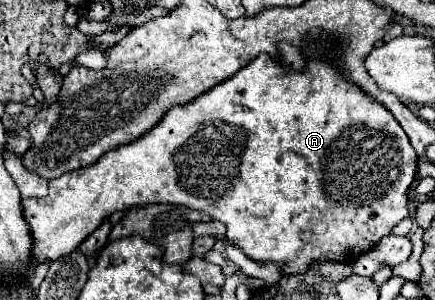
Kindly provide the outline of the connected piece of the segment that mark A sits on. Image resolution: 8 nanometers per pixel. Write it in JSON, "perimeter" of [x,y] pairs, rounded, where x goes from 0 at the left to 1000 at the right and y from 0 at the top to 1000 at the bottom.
{"perimeter":[[[717,100],[717,107],[708,110],[708,133],[722,140],[722,147],[726,140],[738,147],[738,187],[717,197],[713,187],[699,183],[706,210],[699,240],[676,240],[667,227],[630,213],[625,193],[616,193],[611,180],[598,180],[598,193],[584,193],[570,220],[547,233],[538,253],[529,253],[529,260],[510,267],[506,280],[487,287],[483,300],[464,307],[441,340],[391,360],[377,380],[377,393],[349,433],[340,433],[336,447],[326,447],[308,473],[271,487],[271,493],[244,507],[211,553],[184,560],[175,573],[156,573],[156,580],[143,580],[138,593],[115,600],[110,607],[115,613],[115,647],[106,660],[55,660],[51,667],[55,720],[60,720],[64,747],[69,747],[74,793],[83,793],[78,867],[97,867],[97,860],[129,867],[129,860],[138,860],[147,847],[161,847],[166,833],[175,833],[184,820],[184,807],[202,780],[211,780],[267,700],[290,700],[290,693],[313,687],[313,680],[368,680],[368,673],[414,680],[414,687],[469,707],[487,733],[510,740],[520,753],[520,793],[529,807],[538,807],[543,827],[552,827],[584,873],[598,873],[598,880],[630,873],[630,880],[639,880],[653,920],[662,920],[662,913],[699,913],[731,873],[800,873],[800,880],[809,880],[828,847],[855,833],[878,787],[897,780],[897,767],[924,727],[938,720],[933,640],[938,640],[943,613],[956,593],[961,520],[947,500],[947,487],[938,473],[938,453],[929,447],[929,433],[920,427],[910,393],[901,393],[901,380],[883,353],[874,353],[864,333],[846,327],[832,300],[818,300],[818,287],[809,287],[805,273],[791,273],[791,260],[782,260],[782,247],[772,247],[772,227],[763,220],[759,200],[759,173],[763,173],[768,153],[749,103]]]}

